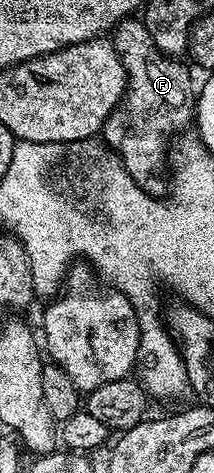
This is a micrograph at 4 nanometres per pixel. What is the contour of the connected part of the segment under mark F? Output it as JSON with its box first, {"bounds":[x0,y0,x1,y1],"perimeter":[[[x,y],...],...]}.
{"bounds":[102,18,197,198],"perimeter":[[[129,18],[122,21],[121,24],[117,24],[110,39],[116,47],[116,53],[122,58],[122,66],[128,75],[128,88],[124,92],[120,104],[104,123],[102,140],[105,140],[116,151],[113,152],[115,159],[119,160],[120,165],[126,170],[126,174],[130,174],[133,182],[144,192],[160,198],[170,188],[169,177],[166,174],[164,177],[163,172],[164,163],[166,166],[170,160],[170,145],[173,143],[174,137],[183,133],[187,129],[184,127],[187,124],[189,127],[194,120],[197,93],[193,91],[192,80],[188,77],[189,65],[187,63],[185,63],[186,65],[180,64],[184,62],[179,59],[164,56],[158,50],[158,46],[154,44],[150,30],[146,30],[143,19],[140,18]]]}

